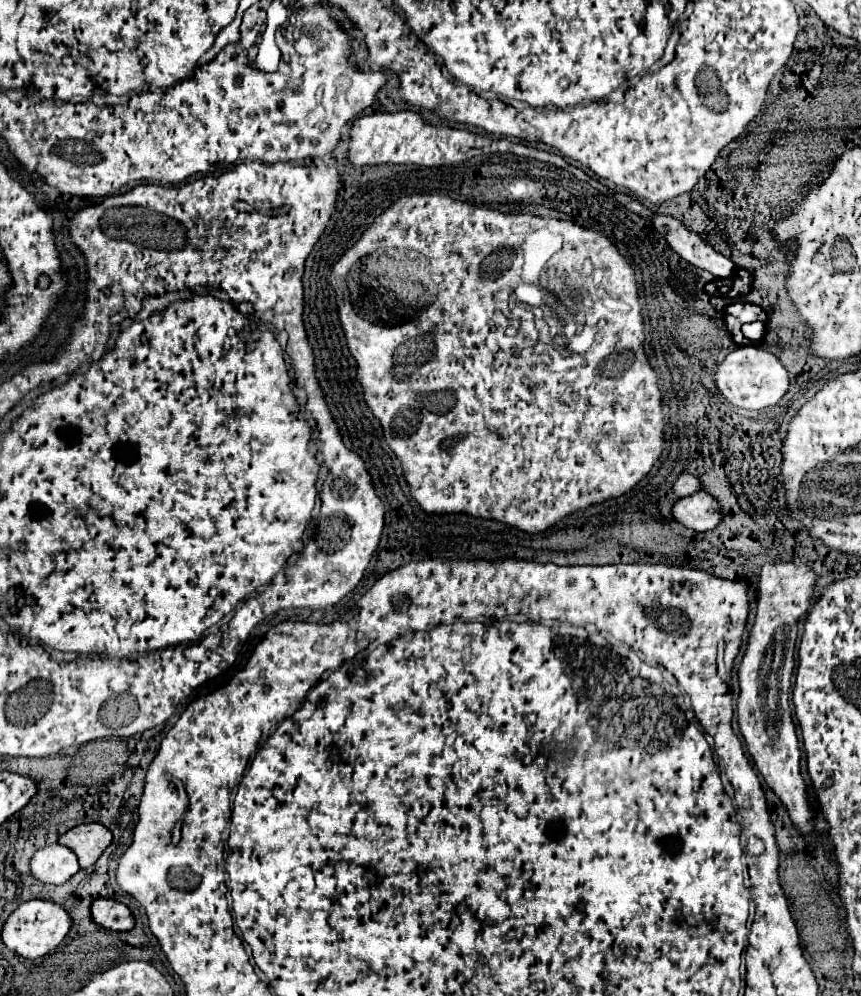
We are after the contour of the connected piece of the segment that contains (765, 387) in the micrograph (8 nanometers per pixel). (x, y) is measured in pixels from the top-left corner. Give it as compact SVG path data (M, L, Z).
M745 345L737 347L723 359L715 373L715 385L721 391L721 395L735 407L765 409L769 405L775 405L787 393L789 377L785 367L773 353L767 353L755 345Z

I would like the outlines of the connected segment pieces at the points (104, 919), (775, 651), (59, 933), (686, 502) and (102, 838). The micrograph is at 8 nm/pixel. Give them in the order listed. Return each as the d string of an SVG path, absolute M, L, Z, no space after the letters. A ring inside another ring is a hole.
M95 899L91 905L91 917L97 925L113 931L129 931L135 925L131 911L113 899Z
M793 563L763 565L759 575L759 599L757 615L749 633L747 651L739 665L739 731L745 737L747 749L775 795L789 809L789 815L803 835L811 835L813 827L809 823L809 801L805 793L805 781L799 773L799 743L795 735L795 725L791 721L789 709L789 679L795 667L793 653L797 641L797 621L807 611L809 599L813 595L817 575L807 567L797 567Z
M27 901L27 903L19 905L7 917L3 931L1 931L1 941L13 953L17 953L25 959L37 959L37 957L53 951L65 939L69 929L71 929L71 919L61 905L45 903L45 901Z
M705 491L693 493L691 497L677 499L671 507L671 515L677 523L693 531L709 531L717 527L717 523L723 517L719 513L717 501Z
M83 823L63 833L59 837L59 843L69 847L77 855L81 869L87 869L111 843L111 831L101 823Z

